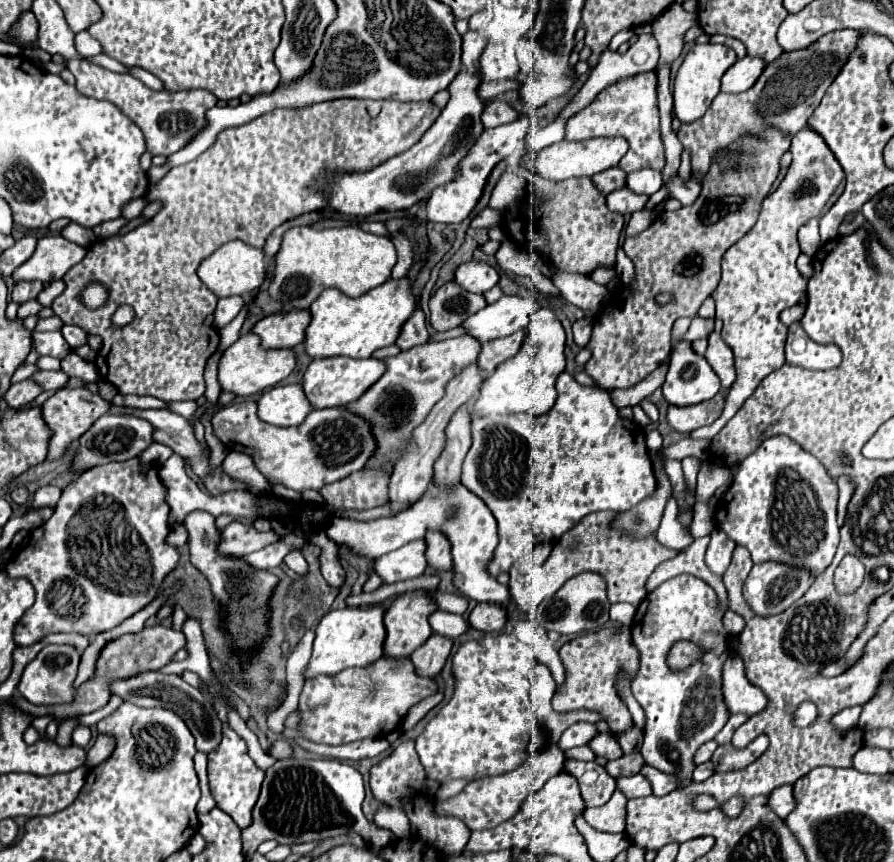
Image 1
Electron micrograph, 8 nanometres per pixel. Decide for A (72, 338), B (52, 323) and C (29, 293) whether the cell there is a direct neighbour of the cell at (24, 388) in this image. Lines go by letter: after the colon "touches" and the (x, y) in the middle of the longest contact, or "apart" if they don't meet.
A: apart
B: apart
C: apart

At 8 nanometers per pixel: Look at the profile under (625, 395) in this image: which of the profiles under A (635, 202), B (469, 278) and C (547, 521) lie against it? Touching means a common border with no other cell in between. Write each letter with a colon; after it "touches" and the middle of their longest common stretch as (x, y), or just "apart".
A: apart
B: apart
C: touches (612, 401)

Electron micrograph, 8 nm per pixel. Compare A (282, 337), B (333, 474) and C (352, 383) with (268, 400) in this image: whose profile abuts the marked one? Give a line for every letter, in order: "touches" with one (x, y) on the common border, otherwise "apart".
A: apart
B: touches (280, 425)
C: touches (307, 396)

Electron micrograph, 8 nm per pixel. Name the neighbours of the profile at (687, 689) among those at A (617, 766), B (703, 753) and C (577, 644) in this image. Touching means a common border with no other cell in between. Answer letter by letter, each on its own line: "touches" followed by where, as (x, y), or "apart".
A: touches (642, 756)
B: touches (698, 748)
C: touches (637, 653)

